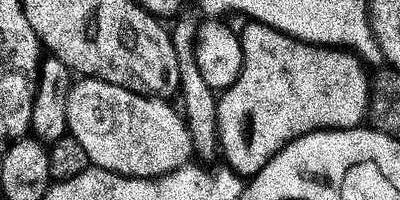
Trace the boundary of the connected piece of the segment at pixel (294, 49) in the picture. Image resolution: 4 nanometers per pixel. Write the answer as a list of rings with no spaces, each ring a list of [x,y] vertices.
[[[248,24],[244,34],[242,30],[242,45],[244,71],[229,90],[223,91],[217,101],[217,116],[223,157],[228,157],[229,164],[244,180],[255,178],[274,156],[278,156],[278,152],[297,138],[319,130],[355,130],[365,125],[364,117],[367,119],[370,114],[370,82],[368,86],[361,59],[348,56],[340,66],[339,60],[332,58],[331,49],[297,42],[289,34],[259,24]]]

